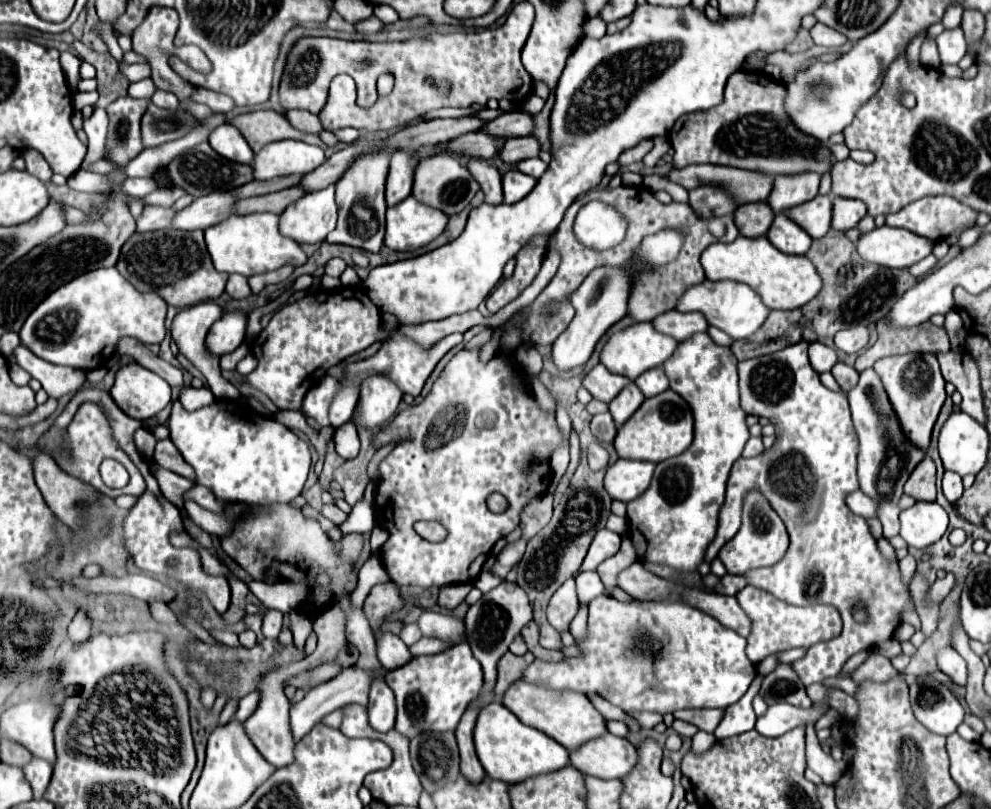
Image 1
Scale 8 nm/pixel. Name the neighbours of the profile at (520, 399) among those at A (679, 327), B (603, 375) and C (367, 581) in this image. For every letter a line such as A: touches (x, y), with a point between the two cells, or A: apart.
A: apart
B: apart
C: touches (384, 567)

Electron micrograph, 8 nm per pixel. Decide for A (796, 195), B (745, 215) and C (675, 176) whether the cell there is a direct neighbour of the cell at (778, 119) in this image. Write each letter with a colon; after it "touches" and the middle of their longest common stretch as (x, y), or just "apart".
A: touches (799, 172)
B: apart
C: touches (725, 165)

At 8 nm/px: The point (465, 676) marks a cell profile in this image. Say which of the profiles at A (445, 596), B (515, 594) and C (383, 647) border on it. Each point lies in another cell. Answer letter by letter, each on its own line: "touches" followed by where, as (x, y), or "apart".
A: apart
B: touches (479, 662)
C: touches (401, 665)

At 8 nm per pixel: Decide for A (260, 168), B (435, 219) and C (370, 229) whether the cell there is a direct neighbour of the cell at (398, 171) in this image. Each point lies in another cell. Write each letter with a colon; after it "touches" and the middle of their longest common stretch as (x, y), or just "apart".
A: apart
B: touches (399, 201)
C: touches (384, 182)

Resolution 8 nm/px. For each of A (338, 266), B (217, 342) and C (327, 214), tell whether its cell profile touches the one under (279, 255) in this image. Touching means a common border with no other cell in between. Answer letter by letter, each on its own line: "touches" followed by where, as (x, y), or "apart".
A: apart
B: apart
C: touches (285, 235)

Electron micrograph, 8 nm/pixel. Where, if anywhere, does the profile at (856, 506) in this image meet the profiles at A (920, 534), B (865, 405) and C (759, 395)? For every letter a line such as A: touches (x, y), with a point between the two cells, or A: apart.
A: apart
B: touches (871, 498)
C: touches (849, 507)

